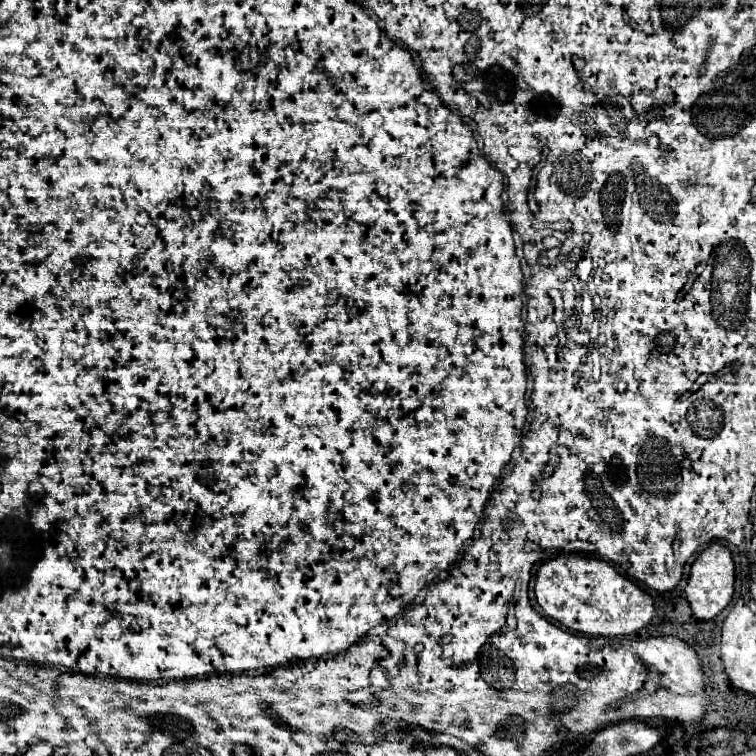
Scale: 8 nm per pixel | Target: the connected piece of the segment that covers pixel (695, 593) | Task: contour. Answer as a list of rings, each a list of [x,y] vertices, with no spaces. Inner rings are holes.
[[[719,543],[709,545],[691,565],[689,581],[685,587],[685,595],[689,607],[693,609],[693,615],[701,621],[711,621],[715,615],[719,615],[733,599],[733,583],[735,583],[735,567],[733,567],[731,551]]]

